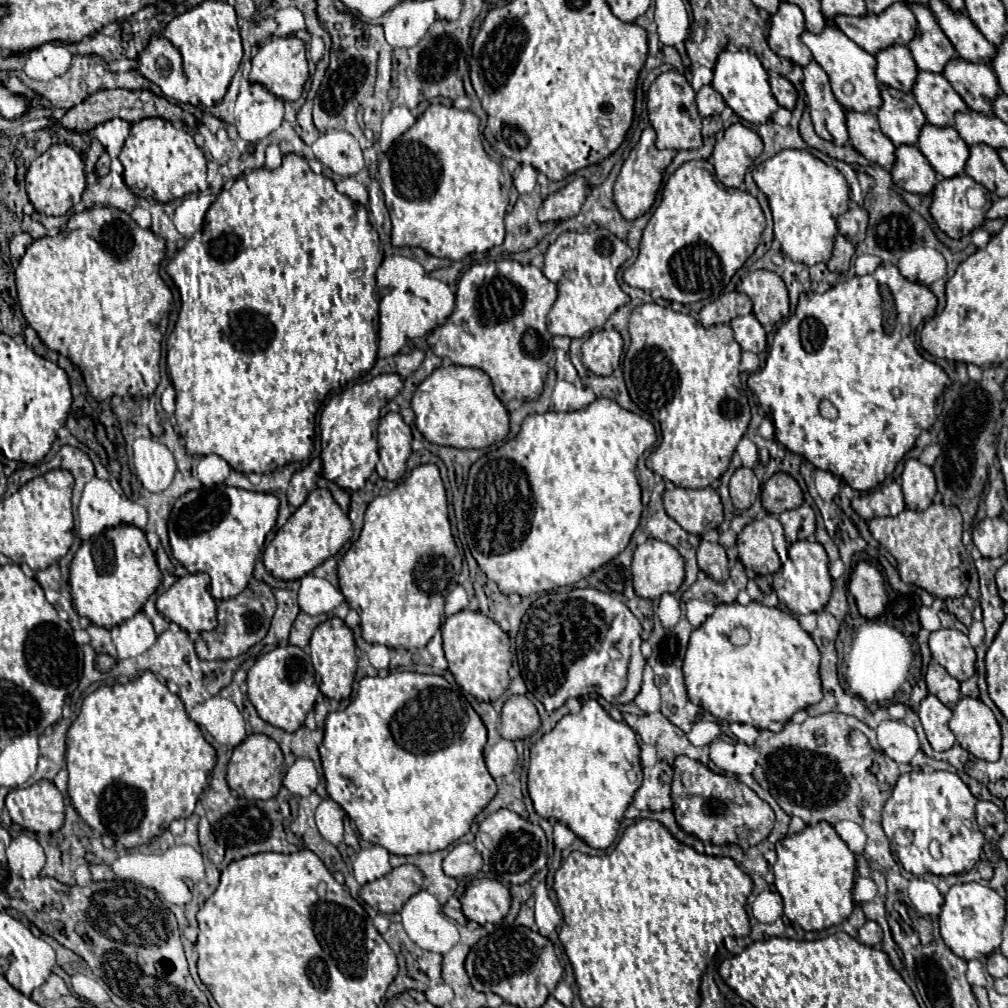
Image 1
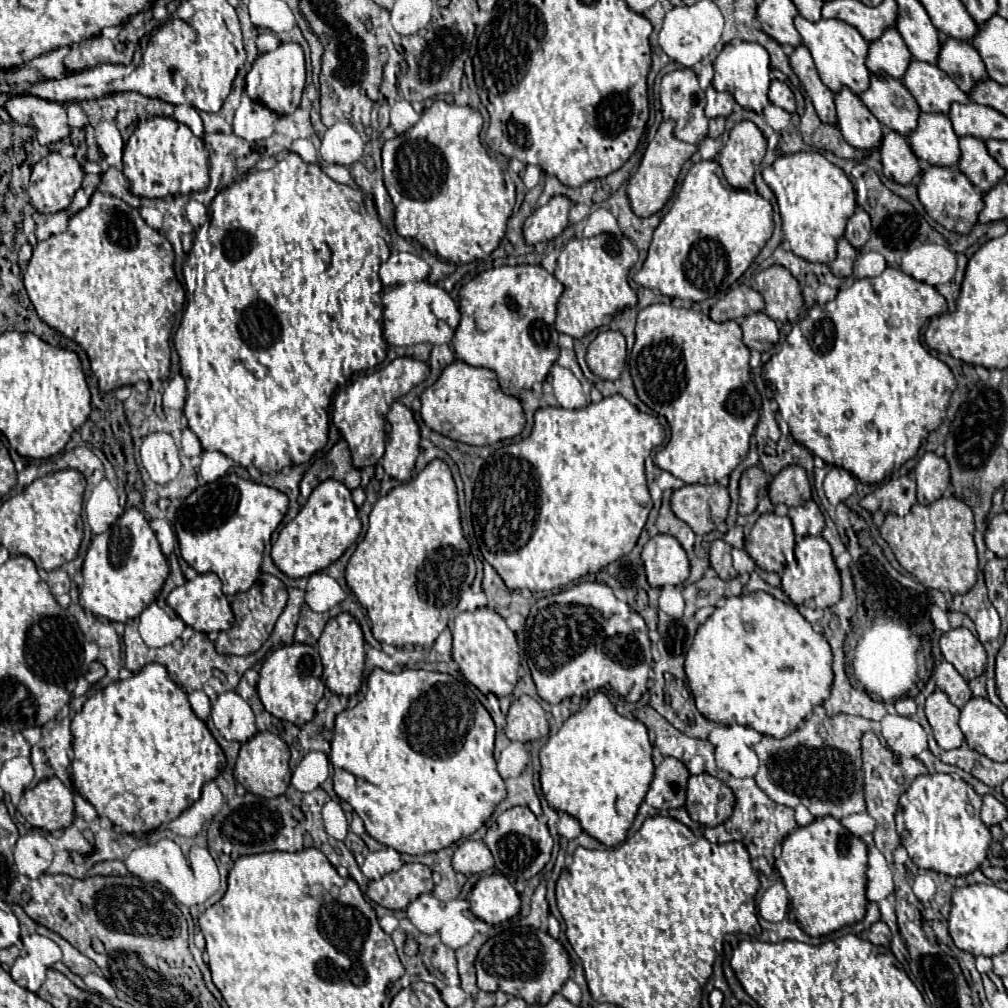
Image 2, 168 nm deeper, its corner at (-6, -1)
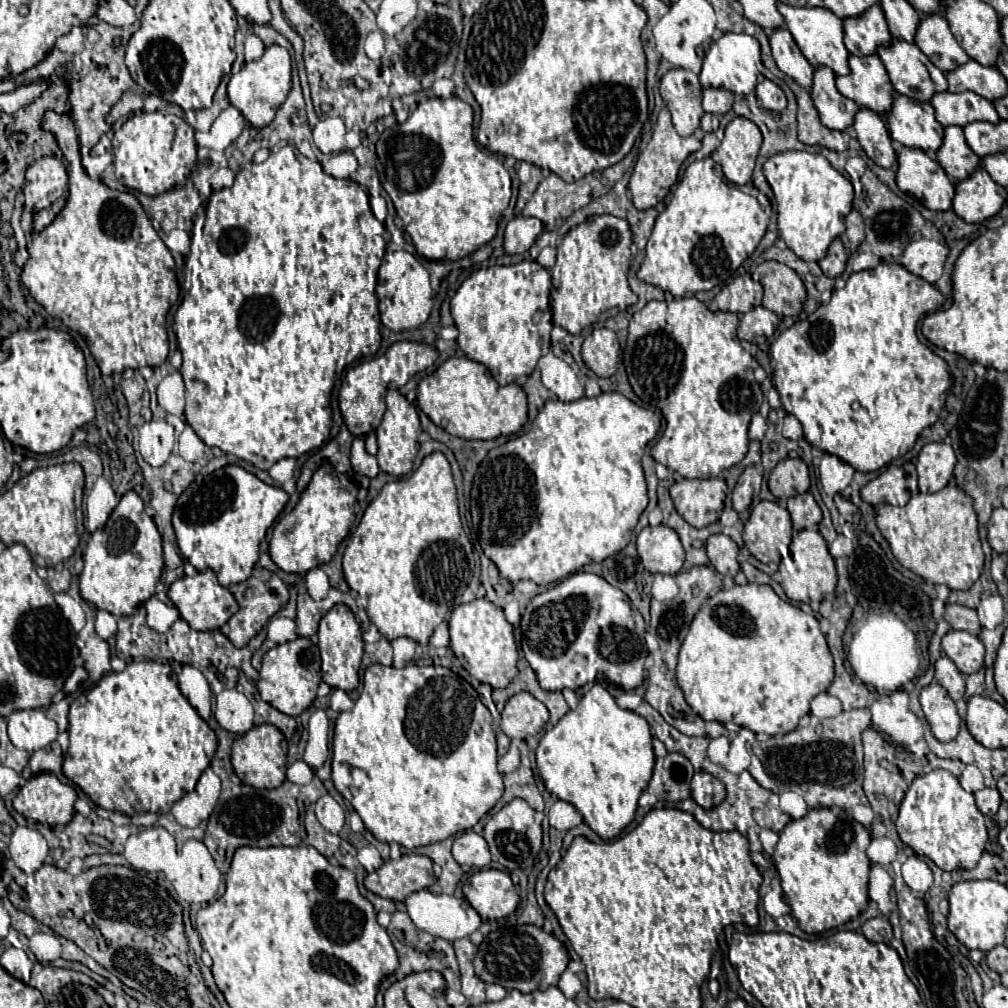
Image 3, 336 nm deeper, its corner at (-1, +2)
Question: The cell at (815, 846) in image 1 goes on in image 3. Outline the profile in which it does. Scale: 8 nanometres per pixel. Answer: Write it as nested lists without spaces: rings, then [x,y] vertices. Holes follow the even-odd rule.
[[[811,809],[805,817],[793,819],[779,833],[779,843],[771,857],[783,885],[791,913],[805,933],[823,933],[839,927],[867,909],[869,867],[867,847],[871,833],[845,811]]]

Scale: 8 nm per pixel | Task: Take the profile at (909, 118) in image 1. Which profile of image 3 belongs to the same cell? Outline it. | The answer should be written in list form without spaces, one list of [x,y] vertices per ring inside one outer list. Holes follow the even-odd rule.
[[[849,55],[849,75],[835,77],[841,95],[853,99],[859,107],[885,113],[893,101],[893,85],[877,55]]]

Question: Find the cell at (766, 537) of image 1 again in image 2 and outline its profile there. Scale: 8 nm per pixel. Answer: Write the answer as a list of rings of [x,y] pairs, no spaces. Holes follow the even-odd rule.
[[[768,512],[756,520],[744,542],[744,550],[762,570],[780,574],[786,565],[784,551],[793,549],[795,545],[790,518]]]

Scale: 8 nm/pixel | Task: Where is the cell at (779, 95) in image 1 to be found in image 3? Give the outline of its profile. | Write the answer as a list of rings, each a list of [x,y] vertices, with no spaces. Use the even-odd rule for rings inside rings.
[[[761,79],[757,83],[757,99],[761,101],[761,105],[769,111],[783,111],[787,107],[787,99],[785,93],[781,91],[781,87],[777,87],[773,81],[769,79]]]

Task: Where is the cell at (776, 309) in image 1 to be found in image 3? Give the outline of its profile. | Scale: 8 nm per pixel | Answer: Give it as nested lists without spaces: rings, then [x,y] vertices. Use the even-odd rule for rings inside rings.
[[[765,261],[755,269],[755,277],[765,289],[765,309],[781,317],[799,315],[807,299],[807,291],[801,277],[791,267],[779,261]]]

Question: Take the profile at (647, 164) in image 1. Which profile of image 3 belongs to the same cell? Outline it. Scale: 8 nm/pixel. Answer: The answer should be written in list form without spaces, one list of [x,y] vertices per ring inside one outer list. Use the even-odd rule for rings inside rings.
[[[663,109],[659,113],[659,121],[657,121],[657,127],[653,131],[653,137],[647,143],[647,147],[639,153],[639,159],[637,159],[635,169],[633,169],[633,175],[629,179],[629,191],[633,195],[633,205],[637,209],[651,209],[651,207],[655,207],[669,193],[671,185],[677,181],[677,175],[679,175],[679,169],[681,169],[683,161],[697,149],[701,149],[701,141],[695,139],[693,135],[681,137],[675,131],[675,127],[671,125],[669,111]]]

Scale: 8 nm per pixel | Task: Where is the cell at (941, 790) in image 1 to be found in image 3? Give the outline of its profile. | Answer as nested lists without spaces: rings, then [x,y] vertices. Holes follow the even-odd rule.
[[[935,769],[911,783],[899,807],[897,833],[917,855],[929,857],[943,871],[973,869],[987,843],[985,819],[975,805],[973,793],[967,793],[957,777],[945,769]]]

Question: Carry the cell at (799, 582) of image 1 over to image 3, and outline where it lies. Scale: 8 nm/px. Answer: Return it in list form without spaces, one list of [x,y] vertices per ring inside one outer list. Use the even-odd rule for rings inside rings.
[[[799,531],[793,537],[793,541],[789,545],[789,557],[785,557],[785,561],[781,561],[779,573],[781,573],[781,585],[783,585],[785,595],[791,601],[799,601],[799,603],[821,601],[827,593],[833,593],[835,585],[837,585],[835,561],[831,557],[831,553],[827,551],[827,543],[819,531]]]

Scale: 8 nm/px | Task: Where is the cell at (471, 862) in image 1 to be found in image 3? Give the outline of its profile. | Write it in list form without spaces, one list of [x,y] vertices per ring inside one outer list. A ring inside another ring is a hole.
[[[465,831],[455,839],[453,857],[459,865],[467,865],[467,867],[487,867],[491,863],[489,845],[475,831]]]

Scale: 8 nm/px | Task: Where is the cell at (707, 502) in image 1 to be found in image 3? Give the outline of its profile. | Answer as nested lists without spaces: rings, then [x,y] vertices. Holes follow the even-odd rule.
[[[679,479],[669,491],[677,513],[689,525],[699,529],[719,521],[727,493],[723,479]]]

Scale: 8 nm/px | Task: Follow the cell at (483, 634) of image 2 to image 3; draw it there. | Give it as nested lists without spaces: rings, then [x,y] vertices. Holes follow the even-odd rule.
[[[475,599],[455,607],[451,613],[449,631],[455,657],[477,681],[501,689],[507,687],[509,681],[517,675],[517,645],[513,639],[513,627],[505,619],[503,609],[493,605],[489,599]]]

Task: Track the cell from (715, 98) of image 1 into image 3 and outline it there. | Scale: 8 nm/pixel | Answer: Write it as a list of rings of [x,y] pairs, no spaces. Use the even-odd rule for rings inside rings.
[[[705,89],[703,91],[703,109],[705,113],[723,115],[733,107],[733,93],[727,89]]]

